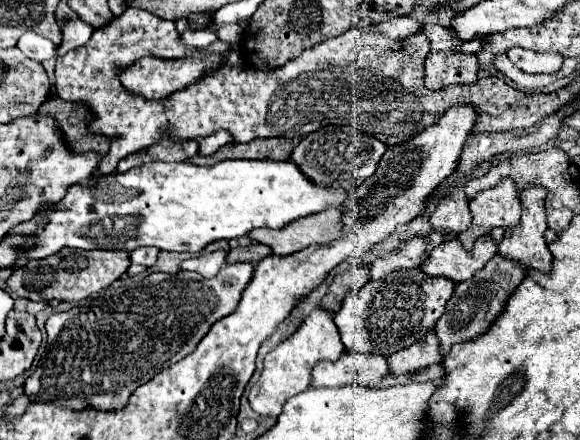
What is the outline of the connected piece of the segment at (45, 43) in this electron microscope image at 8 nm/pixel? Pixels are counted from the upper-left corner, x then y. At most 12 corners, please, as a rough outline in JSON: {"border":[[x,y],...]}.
{"border":[[26,32],[18,48],[24,56],[40,62],[54,56],[48,38]]}

